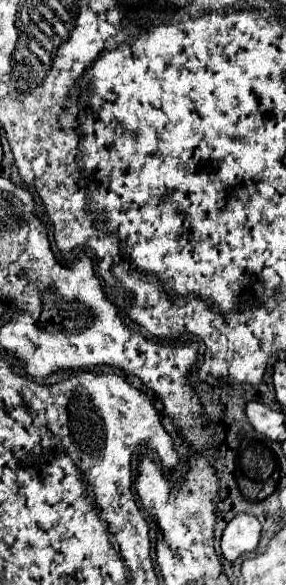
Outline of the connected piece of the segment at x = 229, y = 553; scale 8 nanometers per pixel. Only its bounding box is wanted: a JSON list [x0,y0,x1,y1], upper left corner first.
[221,514,261,562]

